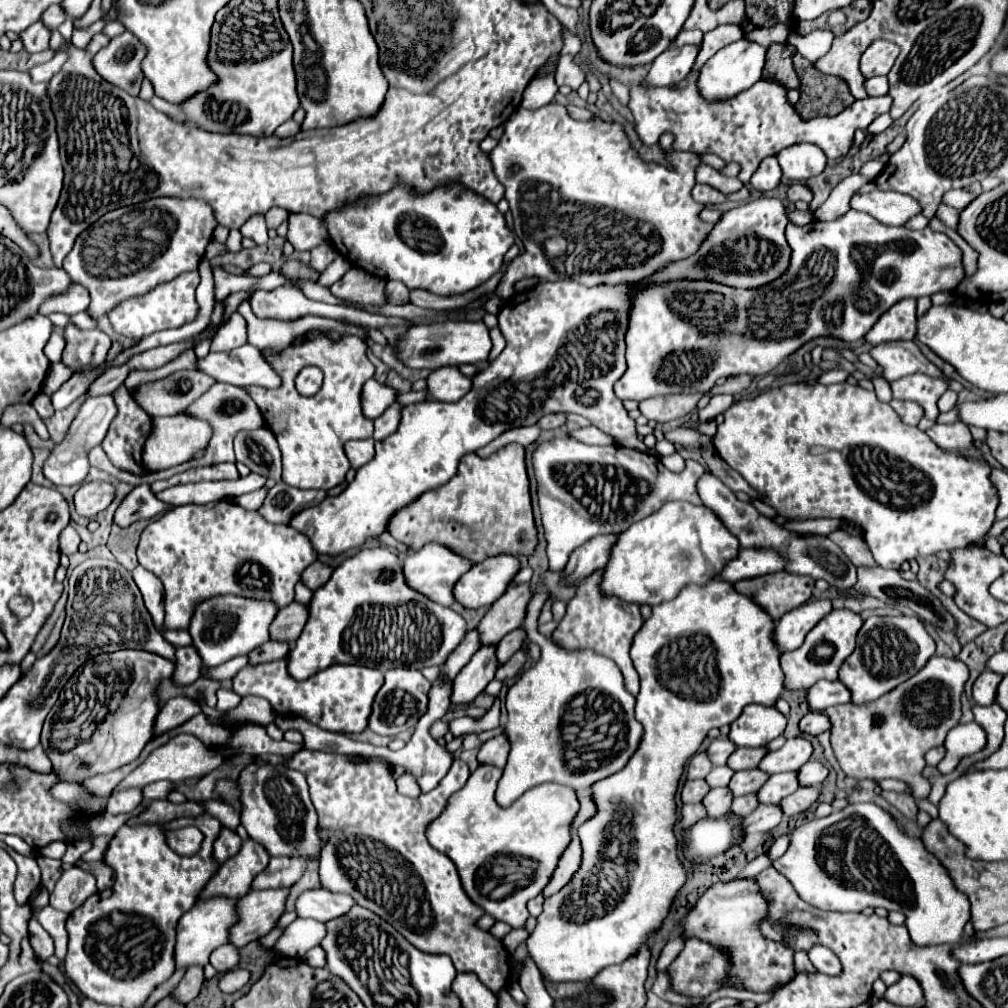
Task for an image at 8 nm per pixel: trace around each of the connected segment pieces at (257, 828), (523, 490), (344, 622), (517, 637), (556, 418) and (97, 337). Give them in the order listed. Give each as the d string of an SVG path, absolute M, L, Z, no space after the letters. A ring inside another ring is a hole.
M248 765L238 777L240 803L242 803L242 825L248 835L262 843L270 855L316 855L318 847L318 817L308 795L306 777L284 765Z
M510 443L486 459L478 457L476 453L464 455L458 463L458 473L454 475L454 479L450 479L450 483L446 483L446 487L438 487L438 491L426 491L426 495L420 495L420 499L410 503L410 507L402 507L402 511L396 511L390 517L386 531L396 541L408 545L410 551L418 551L426 543L436 541L436 543L444 543L452 551L458 551L460 555L466 555L474 563L480 563L486 557L484 553L478 553L478 545L480 541L484 541L486 533L488 533L488 541L500 539L504 541L504 545L510 545L510 555L522 555L522 553L530 555L538 539L536 539L536 525L530 507L530 487L528 487L528 475L524 467L524 447L518 443Z
M384 547L362 549L336 567L330 581L314 591L308 623L288 655L288 671L298 681L334 663L368 665L386 671L398 665L394 647L400 643L402 635L414 641L414 669L424 669L446 661L446 655L464 639L466 621L450 607L442 607L414 591L402 575L402 563L396 553ZM398 619L400 631L394 631L392 621Z
M520 627L520 629L514 629L512 633L508 633L500 643L498 643L498 661L500 665L506 663L522 645L526 643L526 629Z
M558 413L558 415L544 415L538 425L540 425L542 429L558 429L558 427L562 427L564 423L566 423L566 415Z
M74 323L64 327L64 341L66 347L62 359L74 373L102 365L112 347L112 339L104 331L82 331Z

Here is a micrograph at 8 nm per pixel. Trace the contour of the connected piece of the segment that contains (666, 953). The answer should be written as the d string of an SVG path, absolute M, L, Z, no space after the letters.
M678 933L674 939L670 939L666 945L664 945L664 949L662 949L662 953L660 953L660 959L658 959L658 971L666 971L668 969L668 965L678 957L678 953L684 949L684 937L682 937L682 933Z

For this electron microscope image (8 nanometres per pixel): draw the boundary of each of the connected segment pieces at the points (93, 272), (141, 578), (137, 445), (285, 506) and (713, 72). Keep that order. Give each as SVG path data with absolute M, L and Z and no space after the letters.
M174 197L146 199L130 207L118 207L102 215L102 219L98 219L86 231L82 231L72 251L66 255L62 267L74 283L88 289L92 297L88 313L94 319L98 319L100 315L106 315L110 309L114 309L128 297L148 293L156 285L172 281L176 275L184 271L196 271L200 259L204 257L206 245L212 241L212 233L216 227L218 221L214 219L214 211L202 199L174 199Z
M140 565L132 571L132 577L134 577L134 583L138 585L138 589L144 597L144 605L150 611L156 627L160 627L164 623L164 605L162 605L164 587L162 587L162 583L156 579L154 573L146 571Z
M124 385L114 391L114 399L118 405L118 415L110 423L108 435L102 441L102 449L118 469L144 475L148 471L142 467L140 457L144 441L150 433L148 415L142 411L142 407L138 407Z
M276 483L258 513L270 523L288 523L302 509L314 507L326 499L324 491L302 491L286 483Z
M742 37L740 41L730 43L728 47L724 47L722 51L718 51L714 57L708 59L708 63L700 71L698 87L700 87L702 95L710 101L734 97L736 93L752 87L762 77L764 61L766 61L766 47Z

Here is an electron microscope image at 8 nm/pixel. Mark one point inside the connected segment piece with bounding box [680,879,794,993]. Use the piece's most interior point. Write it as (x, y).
(728, 914)

